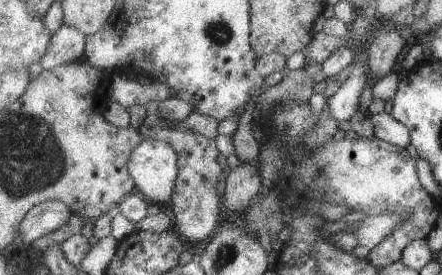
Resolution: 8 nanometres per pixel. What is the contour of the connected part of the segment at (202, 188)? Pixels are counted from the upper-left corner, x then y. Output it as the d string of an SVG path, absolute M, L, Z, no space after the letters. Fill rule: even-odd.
M184 121L174 122L176 126L156 126L142 129L146 138L162 139L176 148L180 159L180 173L173 201L173 211L176 218L175 231L188 241L204 241L212 238L218 231L222 213L224 194L221 191L222 180L226 179L226 170L220 147L216 139L210 139L189 128Z

